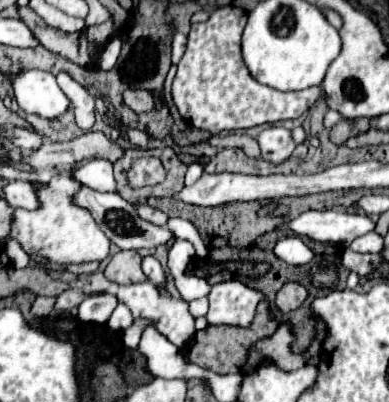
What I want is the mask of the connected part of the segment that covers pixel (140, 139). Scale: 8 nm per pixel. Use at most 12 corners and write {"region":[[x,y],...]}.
{"region":[[129,130],[131,146],[145,150],[149,136],[141,130]]}

